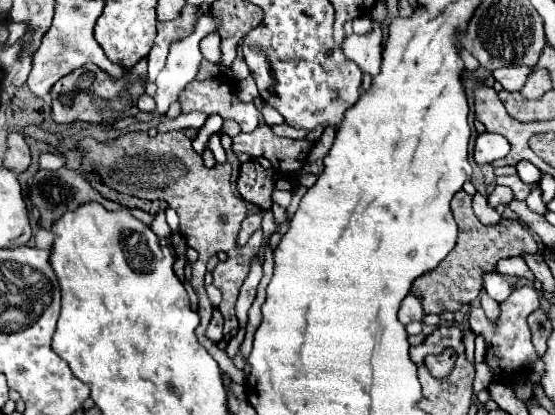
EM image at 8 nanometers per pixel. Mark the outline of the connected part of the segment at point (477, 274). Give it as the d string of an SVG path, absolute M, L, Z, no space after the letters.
M459 191L453 197L451 211L453 211L455 223L459 227L459 237L457 237L457 245L453 247L453 251L441 261L441 269L445 269L445 271L441 271L441 279L433 281L429 277L421 277L413 285L413 293L421 299L425 313L441 315L445 311L457 311L461 305L471 303L479 297L481 287L483 287L481 275L485 271L493 271L495 263L499 259L521 255L523 251L525 253L537 253L539 251L539 245L535 243L533 235L519 221L501 219L493 227L479 223L479 219L473 215L473 209L471 209L471 195L467 195L465 191Z

